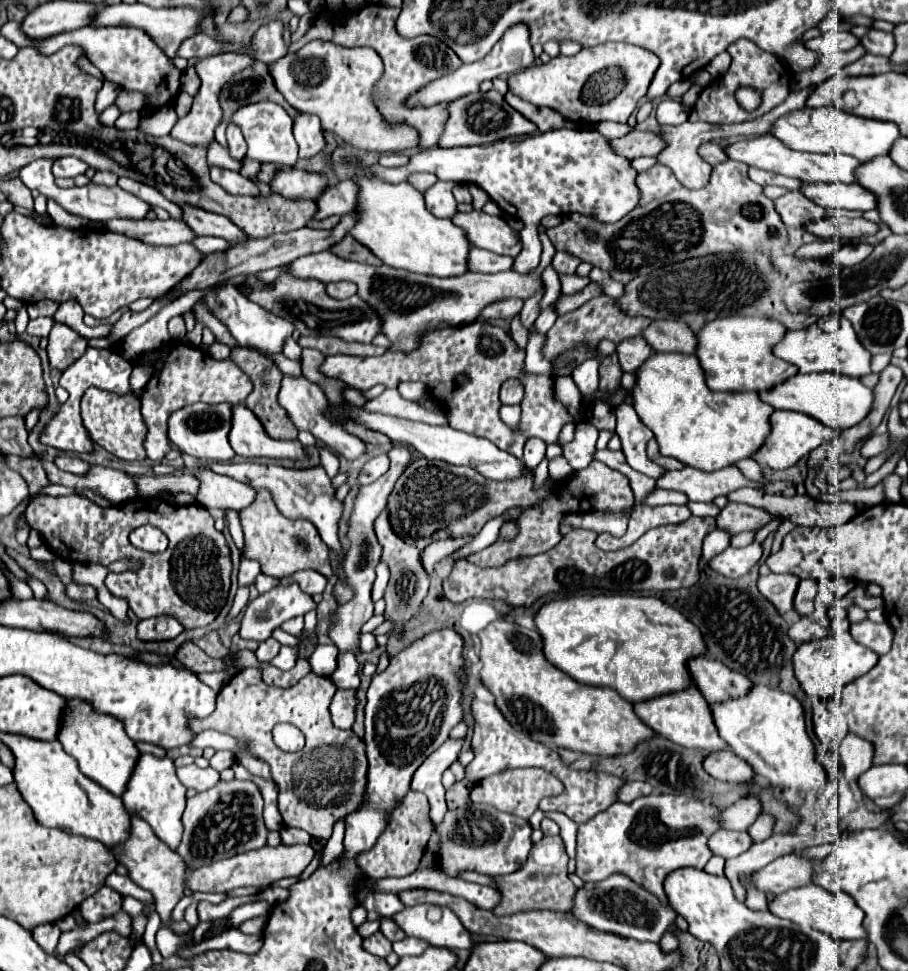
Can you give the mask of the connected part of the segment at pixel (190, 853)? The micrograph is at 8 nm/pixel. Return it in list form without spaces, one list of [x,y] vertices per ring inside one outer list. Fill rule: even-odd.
[[[218,780],[208,792],[198,792],[186,800],[184,810],[184,836],[178,854],[184,856],[186,864],[192,868],[230,858],[248,850],[266,846],[268,828],[262,818],[262,796],[252,780]]]

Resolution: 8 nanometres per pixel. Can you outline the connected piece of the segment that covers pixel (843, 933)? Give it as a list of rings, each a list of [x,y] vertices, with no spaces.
[[[808,884],[808,886],[780,894],[774,902],[770,902],[770,912],[780,918],[786,918],[794,924],[808,924],[824,934],[830,934],[836,940],[868,940],[868,934],[862,926],[864,914],[854,904],[852,896],[830,892],[830,890],[824,890],[822,886],[816,886],[816,884]]]

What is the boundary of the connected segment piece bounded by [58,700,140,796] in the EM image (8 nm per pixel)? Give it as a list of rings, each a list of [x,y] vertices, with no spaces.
[[[68,700],[68,710],[58,740],[64,746],[64,750],[76,758],[78,768],[84,776],[88,776],[114,796],[122,796],[126,792],[128,780],[140,758],[140,750],[128,738],[120,720],[106,714],[94,714],[92,706],[84,704],[82,700]]]

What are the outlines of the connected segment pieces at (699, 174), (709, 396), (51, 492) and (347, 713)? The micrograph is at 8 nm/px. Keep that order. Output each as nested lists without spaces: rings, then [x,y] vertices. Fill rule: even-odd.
[[[808,86],[808,88],[800,88],[800,90],[794,90],[788,100],[784,100],[784,104],[772,108],[772,112],[764,114],[760,120],[752,120],[752,122],[740,122],[740,124],[708,124],[708,122],[684,122],[684,124],[678,124],[678,126],[660,126],[660,136],[662,140],[666,142],[666,148],[656,156],[660,164],[668,166],[676,180],[686,186],[686,188],[702,188],[708,184],[708,178],[710,178],[710,164],[706,160],[702,160],[702,156],[698,154],[698,148],[706,142],[712,142],[712,140],[720,140],[720,138],[732,138],[732,136],[764,136],[768,134],[772,128],[774,128],[774,122],[788,114],[788,112],[794,112],[794,110],[800,110],[806,106],[806,98],[812,94],[816,86]]]
[[[654,354],[640,366],[636,376],[638,382],[632,390],[634,410],[654,432],[660,454],[672,456],[690,468],[716,472],[742,458],[752,458],[770,434],[770,414],[774,408],[762,402],[756,392],[712,392],[706,386],[706,374],[696,356]]]
[[[48,484],[48,486],[40,488],[36,494],[30,494],[30,496],[26,498],[26,506],[32,502],[32,498],[38,498],[38,496],[42,496],[42,494],[46,494],[46,496],[66,496],[66,494],[74,494],[74,490],[72,490],[72,488],[64,488],[64,486]]]
[[[338,690],[330,704],[332,722],[342,730],[352,728],[352,724],[356,720],[356,706],[358,706],[356,690]]]

